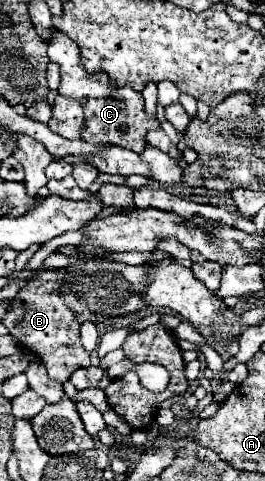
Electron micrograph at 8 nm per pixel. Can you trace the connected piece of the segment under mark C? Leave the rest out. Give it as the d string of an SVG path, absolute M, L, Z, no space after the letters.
M60 30L52 32L52 38L48 42L48 58L50 62L60 66L62 82L58 86L58 94L66 98L76 98L86 114L86 130L82 132L82 140L90 144L116 144L128 150L142 150L146 146L146 132L152 128L158 128L160 124L146 116L144 112L144 98L132 90L132 88L114 88L106 74L86 74L82 62L80 62L80 50L76 42L72 42L66 34Z

